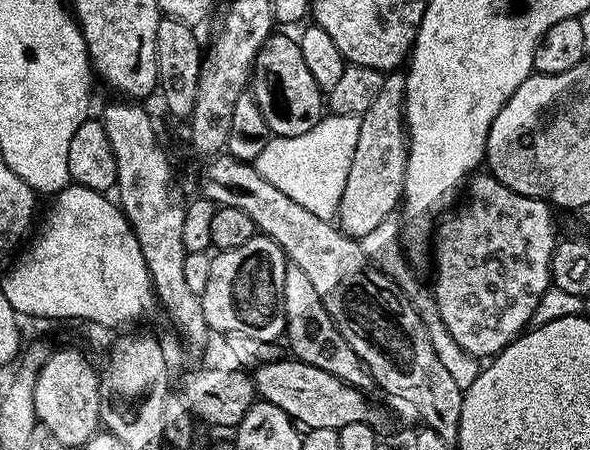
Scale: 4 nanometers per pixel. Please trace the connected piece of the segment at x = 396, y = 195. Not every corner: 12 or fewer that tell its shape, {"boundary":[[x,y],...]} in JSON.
{"boundary":[[404,74],[360,115],[335,221],[359,239],[401,205]]}

